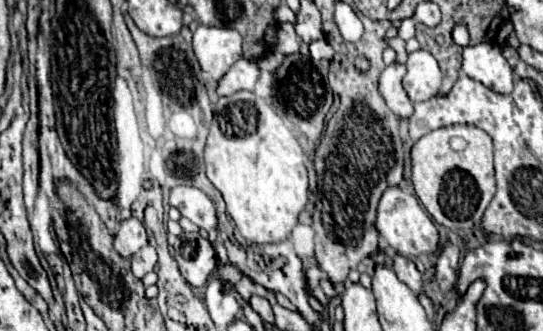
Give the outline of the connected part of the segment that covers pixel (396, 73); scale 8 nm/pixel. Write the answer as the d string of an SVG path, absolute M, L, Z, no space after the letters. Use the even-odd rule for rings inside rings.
M392 63L382 71L380 83L378 83L378 91L384 97L386 105L400 119L408 119L412 115L412 101L402 89L404 75L406 75L406 67L400 63Z

